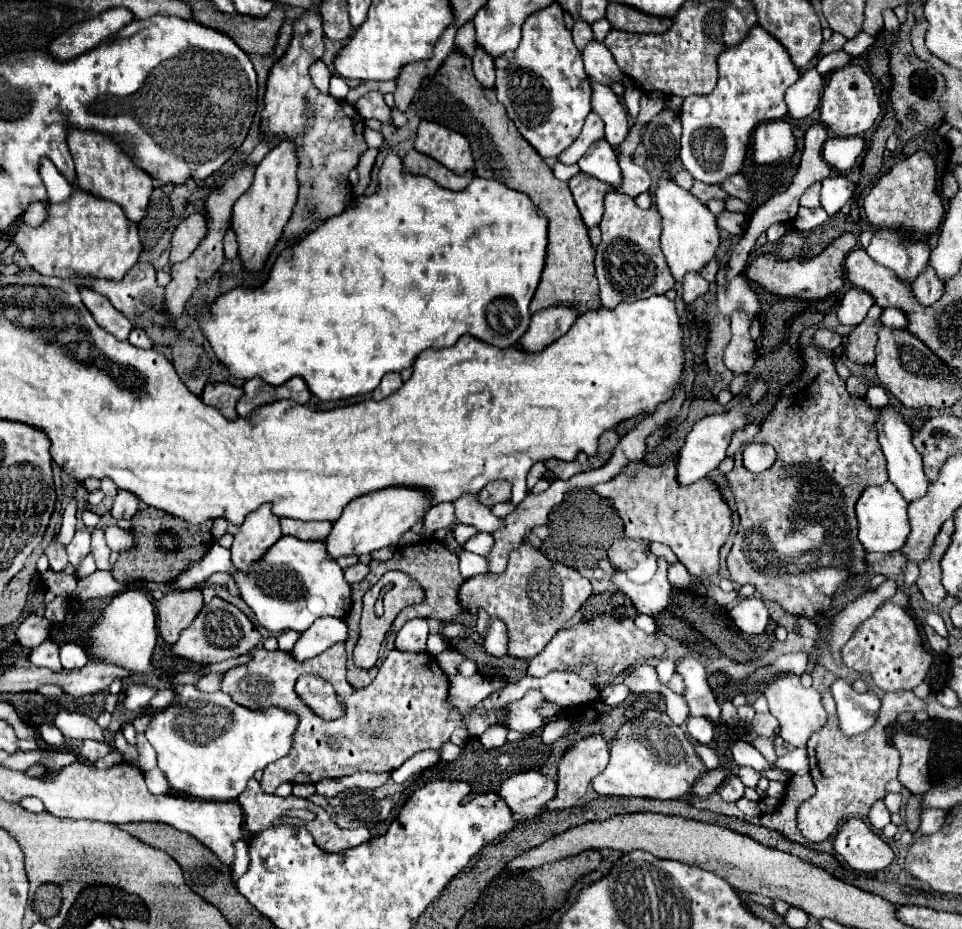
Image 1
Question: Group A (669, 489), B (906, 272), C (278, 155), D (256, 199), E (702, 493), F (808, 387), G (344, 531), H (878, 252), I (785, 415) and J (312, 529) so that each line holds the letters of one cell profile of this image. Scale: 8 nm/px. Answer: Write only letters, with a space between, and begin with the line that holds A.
A E
B H
C D
F I
G
J

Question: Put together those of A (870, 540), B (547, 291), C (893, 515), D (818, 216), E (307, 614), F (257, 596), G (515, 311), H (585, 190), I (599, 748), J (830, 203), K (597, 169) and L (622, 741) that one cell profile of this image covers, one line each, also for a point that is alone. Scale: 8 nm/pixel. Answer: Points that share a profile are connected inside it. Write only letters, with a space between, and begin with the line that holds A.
A C
B
D
E F
G
H
I
J
K
L

